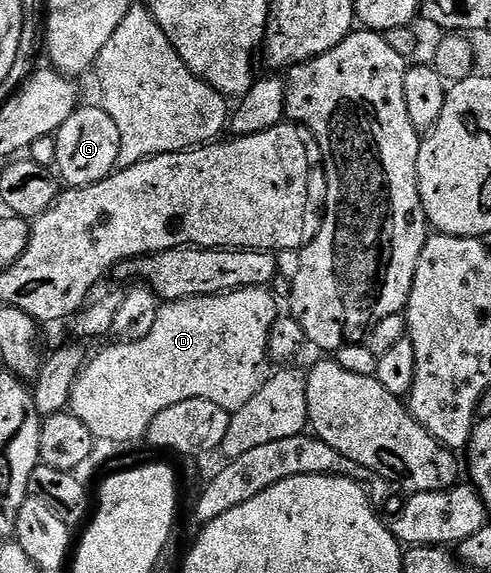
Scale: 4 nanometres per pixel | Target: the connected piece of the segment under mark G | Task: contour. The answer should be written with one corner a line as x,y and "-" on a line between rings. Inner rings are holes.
100,105
81,106
65,121
56,134
58,140
59,172
64,173
63,182
69,188
83,189
94,186
110,177
119,166
118,159
122,150
120,129
116,121

